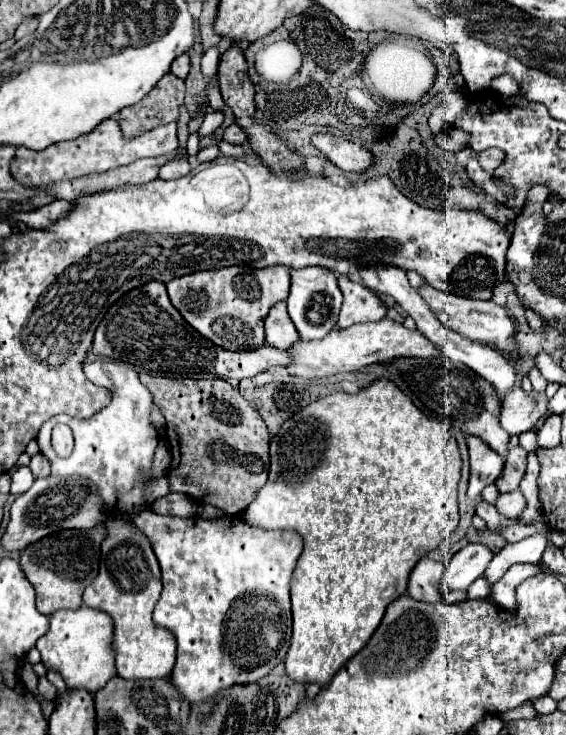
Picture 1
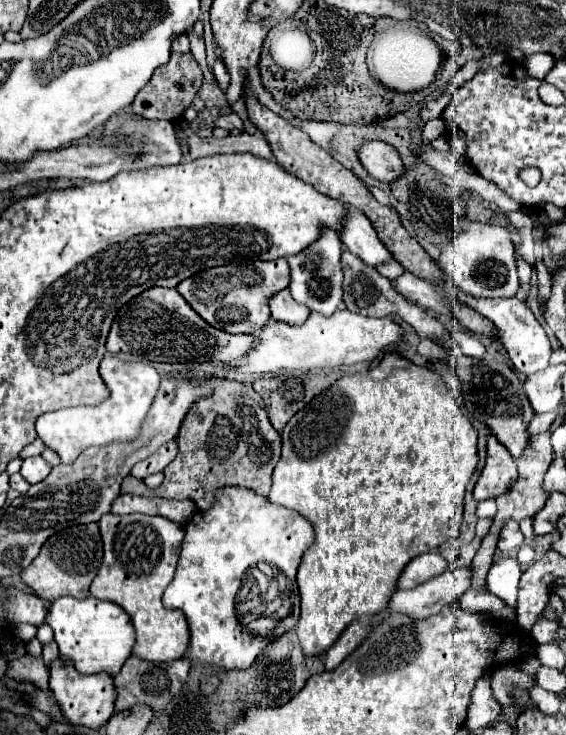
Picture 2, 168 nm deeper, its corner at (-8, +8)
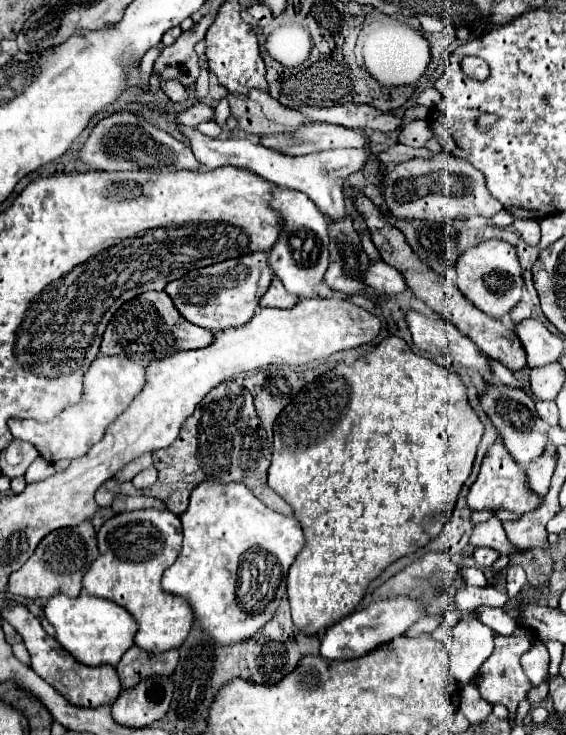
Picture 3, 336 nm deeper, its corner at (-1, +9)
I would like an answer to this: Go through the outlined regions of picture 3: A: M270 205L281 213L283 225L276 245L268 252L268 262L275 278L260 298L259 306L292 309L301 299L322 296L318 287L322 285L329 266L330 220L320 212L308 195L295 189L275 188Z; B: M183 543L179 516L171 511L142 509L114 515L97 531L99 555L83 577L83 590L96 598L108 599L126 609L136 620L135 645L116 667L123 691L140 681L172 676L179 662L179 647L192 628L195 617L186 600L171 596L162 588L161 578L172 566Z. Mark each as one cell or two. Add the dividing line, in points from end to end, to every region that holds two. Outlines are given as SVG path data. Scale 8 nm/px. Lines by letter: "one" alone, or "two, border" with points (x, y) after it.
A: two, border (275, 277), (288, 292), (294, 294), (299, 299)
B: two, border (135, 645), (151, 653), (165, 652), (172, 648), (178, 650)

